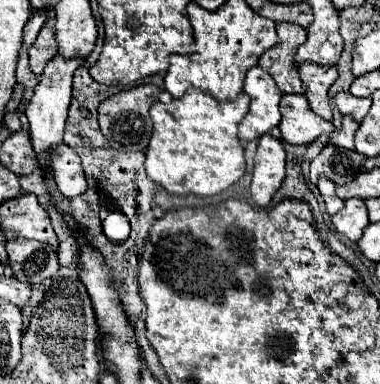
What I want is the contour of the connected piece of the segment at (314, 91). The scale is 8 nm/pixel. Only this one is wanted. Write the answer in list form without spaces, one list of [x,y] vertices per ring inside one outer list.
[[[303,63],[299,65],[299,75],[301,81],[307,85],[305,97],[309,99],[311,109],[323,117],[323,119],[333,119],[331,105],[329,105],[329,87],[337,81],[339,73],[335,65],[317,65],[317,63]]]

